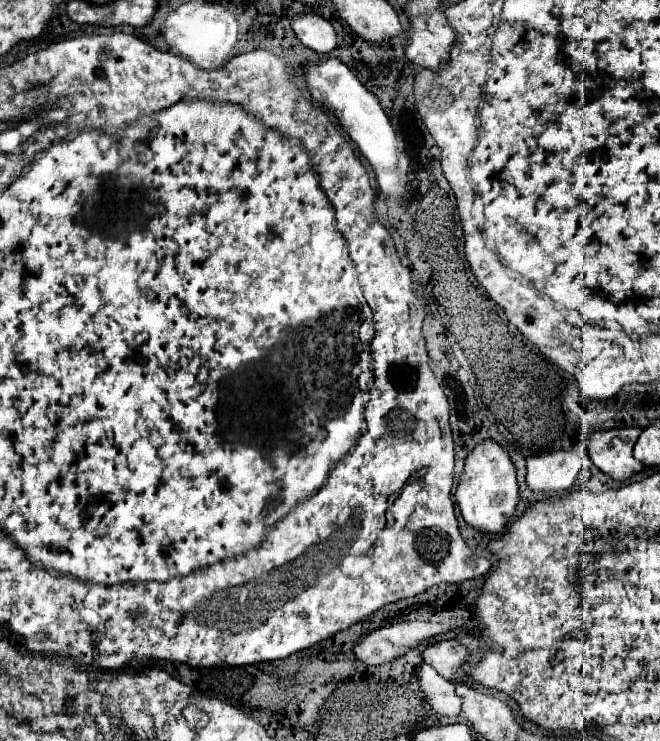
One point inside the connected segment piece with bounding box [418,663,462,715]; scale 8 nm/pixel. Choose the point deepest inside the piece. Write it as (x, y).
(440, 693)

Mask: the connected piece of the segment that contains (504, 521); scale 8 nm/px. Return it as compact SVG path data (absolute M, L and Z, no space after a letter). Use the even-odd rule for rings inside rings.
M490 439L480 443L466 457L466 465L464 465L460 485L454 497L468 527L476 531L484 531L484 533L502 533L514 519L514 511L520 499L518 483L516 483L516 469L508 453Z

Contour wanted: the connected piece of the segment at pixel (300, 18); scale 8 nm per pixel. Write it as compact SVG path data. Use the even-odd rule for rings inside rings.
M296 15L292 19L292 29L302 45L316 51L318 55L326 55L338 47L334 27L320 15Z

